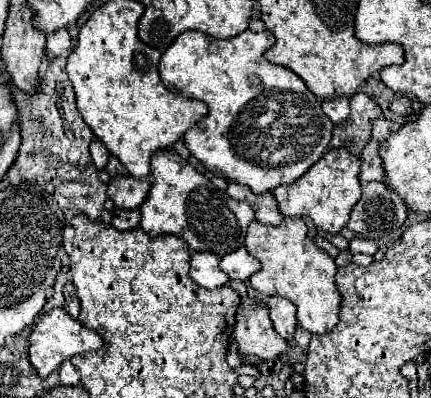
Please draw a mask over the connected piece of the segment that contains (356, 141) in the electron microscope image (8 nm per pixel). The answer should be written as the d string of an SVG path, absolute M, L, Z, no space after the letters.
M356 93L350 97L350 115L336 125L330 147L346 147L350 153L360 155L366 141L370 139L372 119L380 117L380 107L366 95Z

